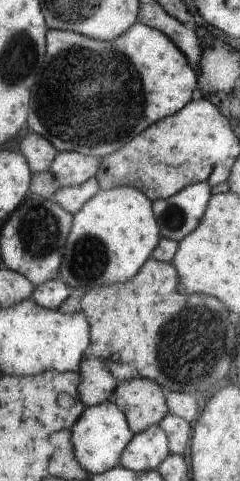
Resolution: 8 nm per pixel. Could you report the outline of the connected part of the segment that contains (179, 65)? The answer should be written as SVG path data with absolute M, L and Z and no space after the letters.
M138 21L124 34L110 41L50 29L45 51L40 74L42 80L36 80L32 86L28 126L32 132L46 138L58 152L76 151L96 158L108 156L147 126L176 114L197 96L198 73L188 58L163 32Z

